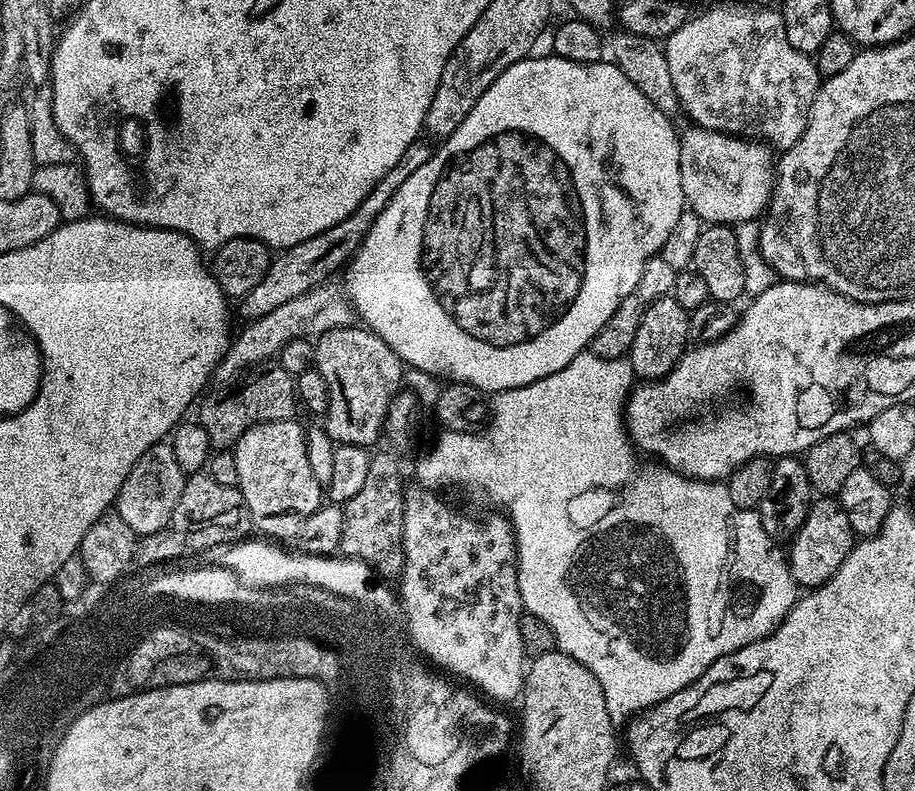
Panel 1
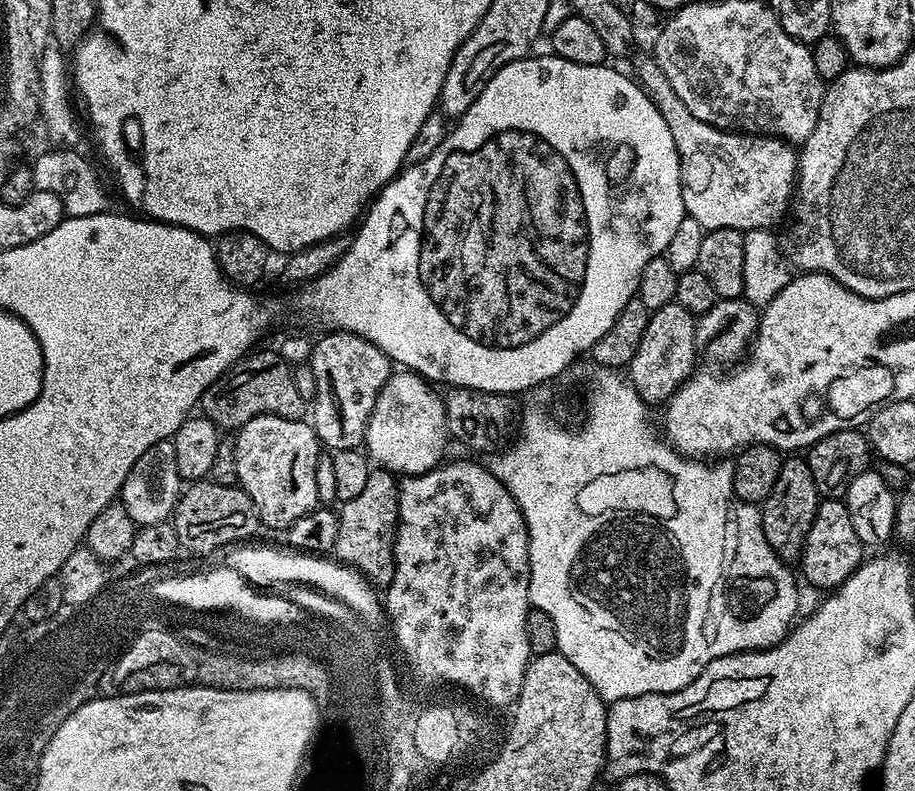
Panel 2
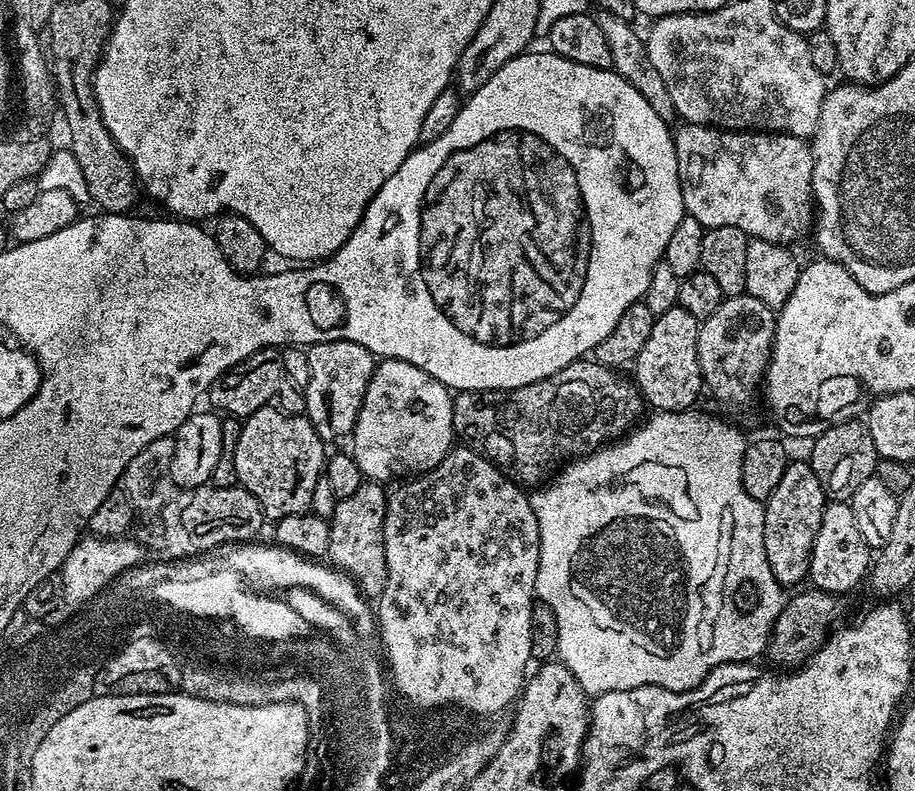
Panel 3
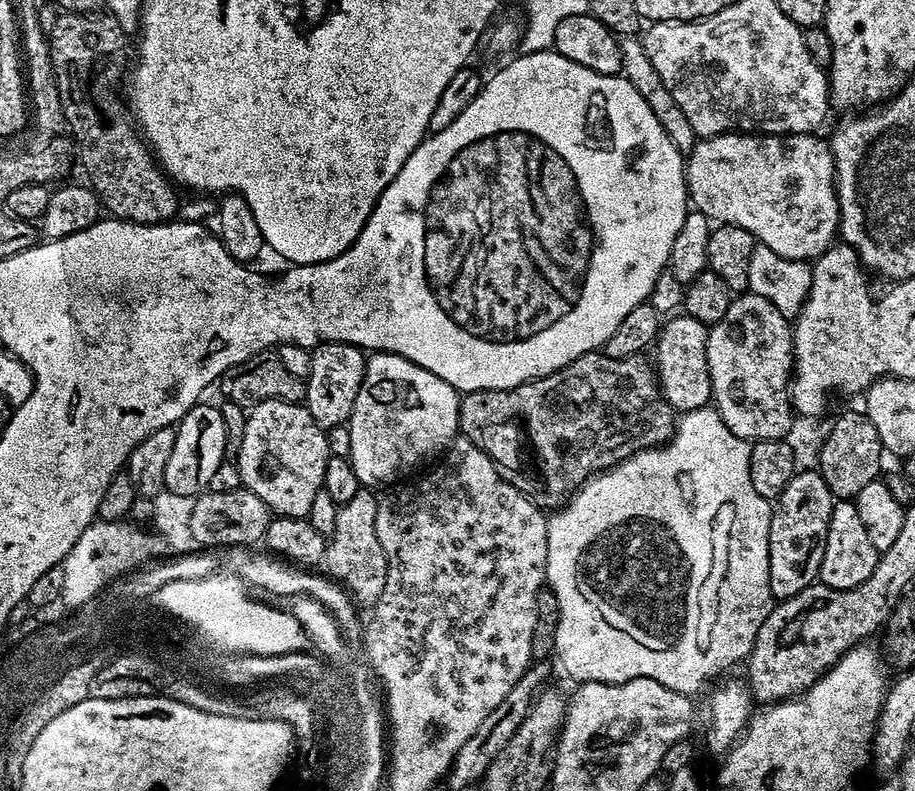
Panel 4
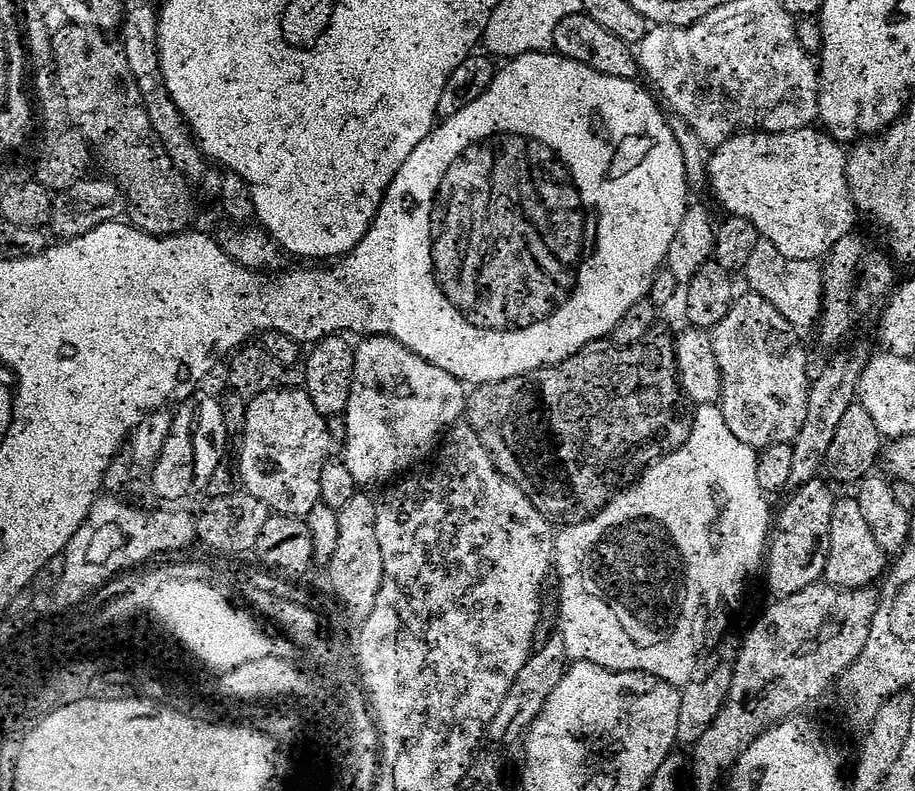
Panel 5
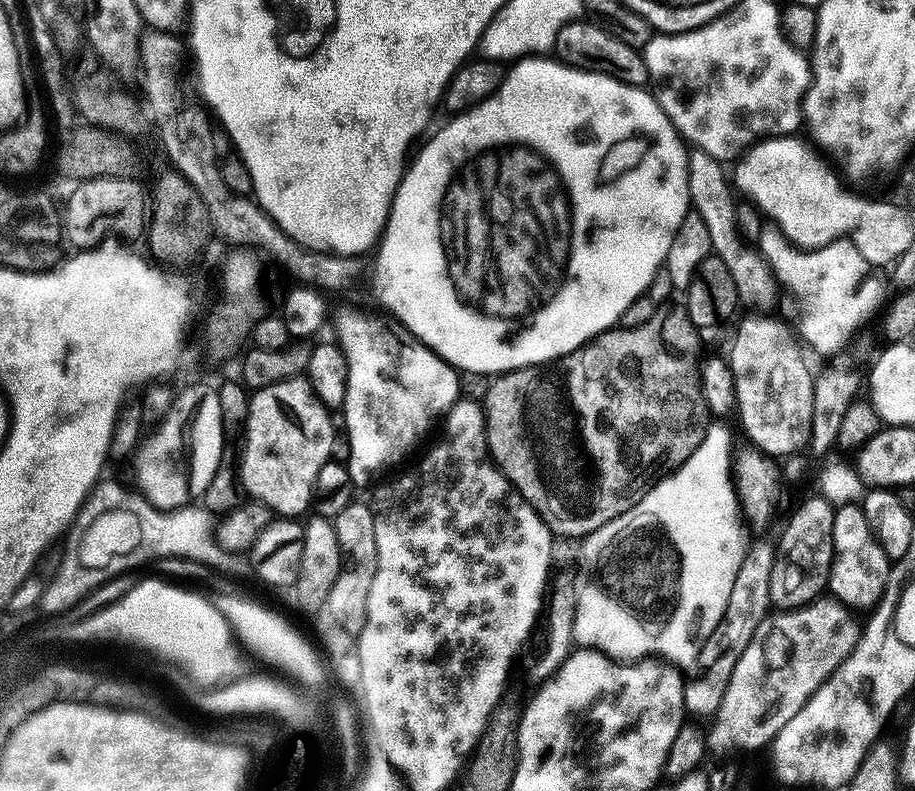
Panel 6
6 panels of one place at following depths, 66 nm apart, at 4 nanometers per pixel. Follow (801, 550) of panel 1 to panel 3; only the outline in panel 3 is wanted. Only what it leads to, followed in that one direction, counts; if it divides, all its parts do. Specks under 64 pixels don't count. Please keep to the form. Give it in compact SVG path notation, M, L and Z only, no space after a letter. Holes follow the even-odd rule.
M834 500L824 505L822 526L818 526L818 538L814 538L814 550L810 554L808 580L813 589L845 594L860 583L865 583L874 559L873 549L868 547L866 538L858 531L851 503Z

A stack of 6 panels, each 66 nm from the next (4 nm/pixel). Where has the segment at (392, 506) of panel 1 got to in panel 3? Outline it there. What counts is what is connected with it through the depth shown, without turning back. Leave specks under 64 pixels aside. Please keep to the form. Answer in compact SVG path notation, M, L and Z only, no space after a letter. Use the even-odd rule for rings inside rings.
M365 479L364 484L358 486L358 490L354 490L354 494L350 494L350 498L336 501L334 514L330 521L330 550L327 559L345 576L353 580L360 587L360 593L372 602L379 601L382 590L386 590L386 578L388 577L386 546L384 545L384 519L386 518L389 493L386 488L384 492L384 488L383 483Z

